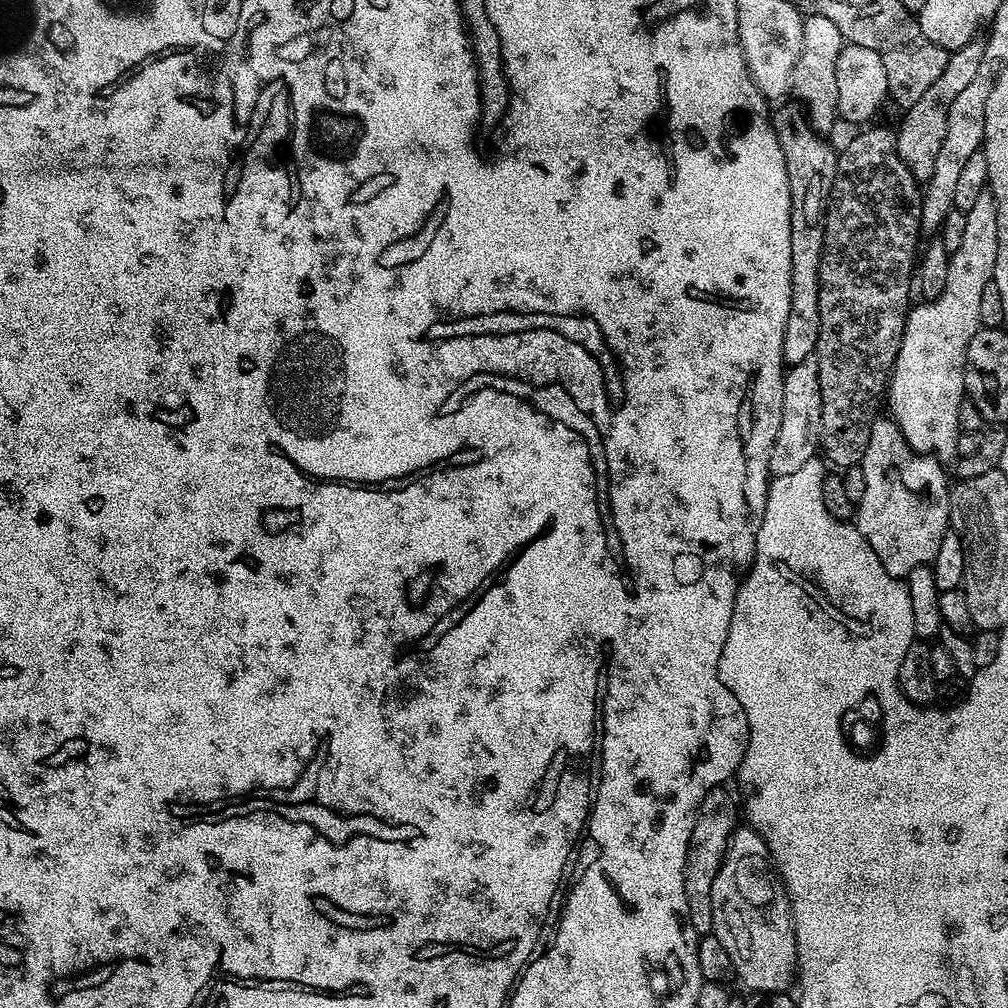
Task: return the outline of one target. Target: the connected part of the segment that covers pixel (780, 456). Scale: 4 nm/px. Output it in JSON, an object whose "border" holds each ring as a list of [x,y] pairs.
{"border":[[[813,358],[791,365],[785,371],[782,386],[782,426],[778,426],[778,438],[774,438],[774,450],[770,450],[769,473],[772,476],[794,474],[806,462],[816,460],[820,447],[822,426],[822,386],[818,382],[818,362]]]}

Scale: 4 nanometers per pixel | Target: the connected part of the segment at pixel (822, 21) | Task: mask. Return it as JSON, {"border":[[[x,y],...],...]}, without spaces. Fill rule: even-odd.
{"border":[[[804,16],[802,54],[792,75],[791,95],[802,105],[812,127],[821,134],[828,134],[838,124],[838,78],[834,76],[838,54],[844,49],[845,40],[838,34],[838,26],[821,16]]]}

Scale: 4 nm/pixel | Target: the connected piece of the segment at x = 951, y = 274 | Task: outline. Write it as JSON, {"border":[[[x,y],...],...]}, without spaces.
{"border":[[[985,190],[978,202],[974,202],[974,206],[969,212],[966,212],[966,231],[962,234],[962,242],[958,246],[958,250],[950,253],[948,258],[948,269],[946,270],[946,290],[942,290],[942,294],[927,302],[920,302],[920,305],[913,307],[908,314],[908,320],[904,323],[904,337],[900,343],[900,349],[896,355],[896,365],[892,368],[892,374],[886,389],[886,412],[892,421],[900,427],[900,433],[906,438],[906,442],[915,452],[922,452],[929,456],[935,456],[941,462],[948,462],[948,459],[956,456],[956,439],[960,436],[961,428],[959,426],[959,407],[966,398],[964,390],[964,367],[966,366],[966,350],[970,346],[970,338],[974,338],[980,326],[978,318],[978,310],[981,309],[982,290],[986,290],[986,286],[992,283],[992,271],[994,270],[994,262],[998,258],[998,206],[994,206],[994,198],[991,191]]]}

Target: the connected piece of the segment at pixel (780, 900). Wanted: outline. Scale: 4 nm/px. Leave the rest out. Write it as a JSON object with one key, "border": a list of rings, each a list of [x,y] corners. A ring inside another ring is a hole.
{"border":[[[750,826],[737,827],[729,843],[726,858],[714,878],[714,890],[712,891],[712,932],[718,938],[718,942],[722,942],[722,946],[726,946],[726,954],[730,954],[730,962],[734,962],[735,979],[737,981],[741,980],[748,987],[748,990],[752,992],[784,992],[788,990],[791,984],[793,987],[794,981],[798,976],[798,969],[796,966],[796,939],[792,929],[792,910],[788,906],[788,894],[780,879],[780,873],[776,870],[773,853],[768,850],[767,839],[761,836],[759,832],[754,831]]]}

